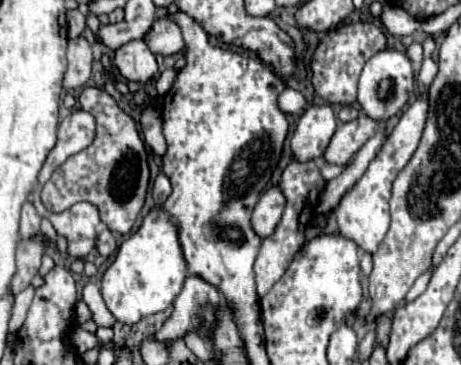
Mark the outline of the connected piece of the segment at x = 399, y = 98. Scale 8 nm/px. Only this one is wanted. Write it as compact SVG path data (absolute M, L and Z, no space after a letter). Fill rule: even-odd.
M386 49L366 61L358 83L358 103L360 103L360 109L370 119L388 121L408 103L412 91L414 91L414 71L412 71L410 59L400 51Z

